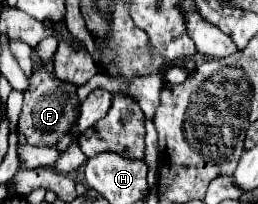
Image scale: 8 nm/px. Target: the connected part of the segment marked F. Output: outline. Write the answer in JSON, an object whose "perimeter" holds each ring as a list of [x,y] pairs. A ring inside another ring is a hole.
{"perimeter":[[[35,69],[29,79],[29,89],[25,91],[23,111],[19,117],[19,131],[25,135],[27,143],[35,145],[55,145],[63,135],[69,133],[73,119],[77,117],[77,97],[75,97],[75,85],[59,81],[53,73],[47,69]]]}

